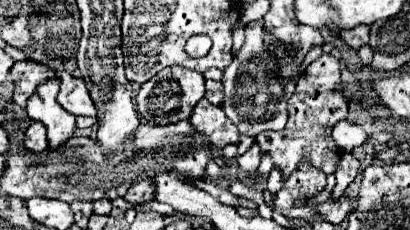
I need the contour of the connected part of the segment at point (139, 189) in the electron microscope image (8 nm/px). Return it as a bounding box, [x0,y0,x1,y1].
[124,179,154,205]

